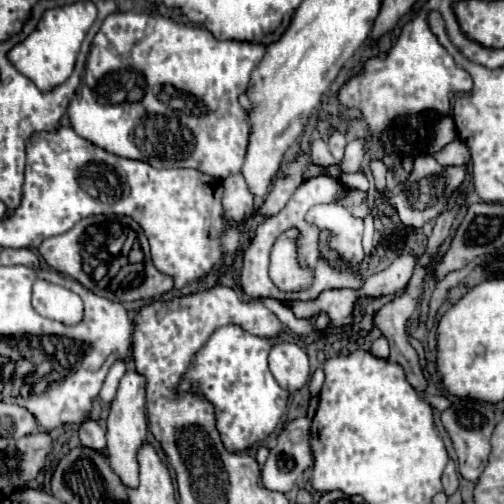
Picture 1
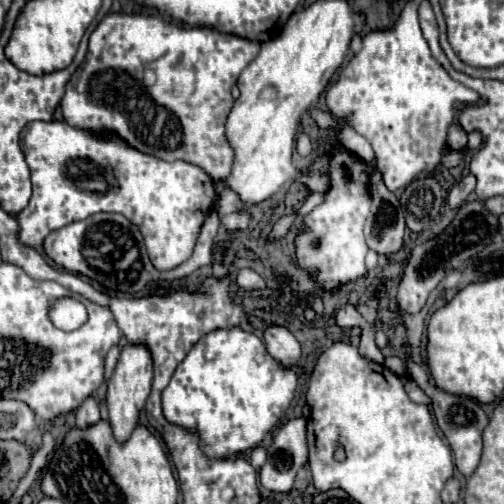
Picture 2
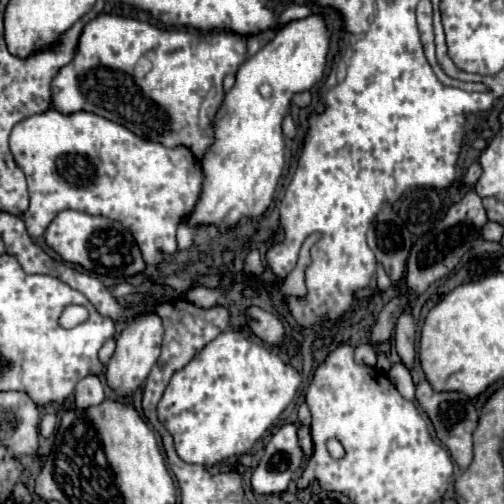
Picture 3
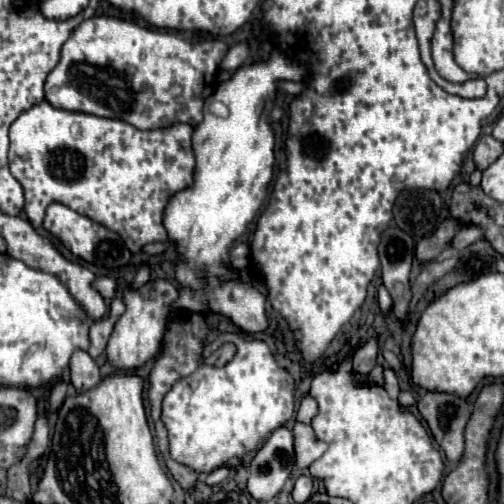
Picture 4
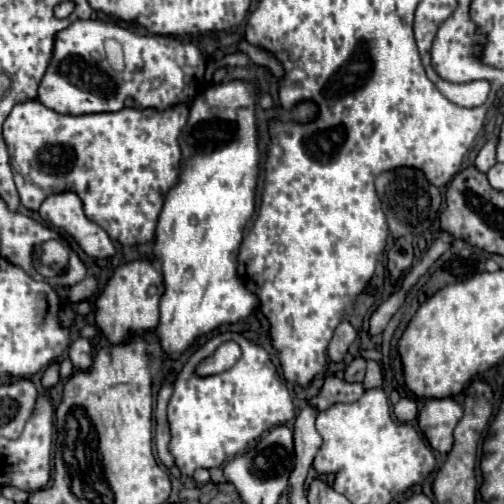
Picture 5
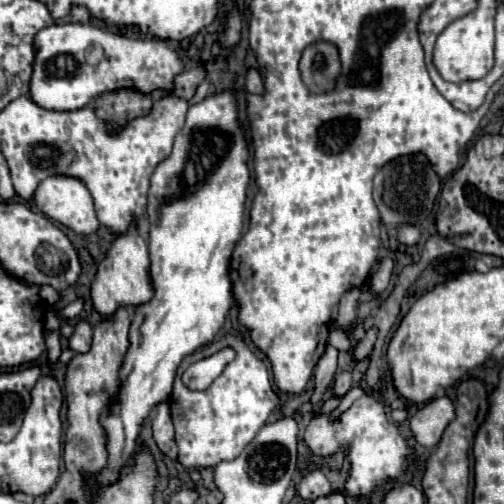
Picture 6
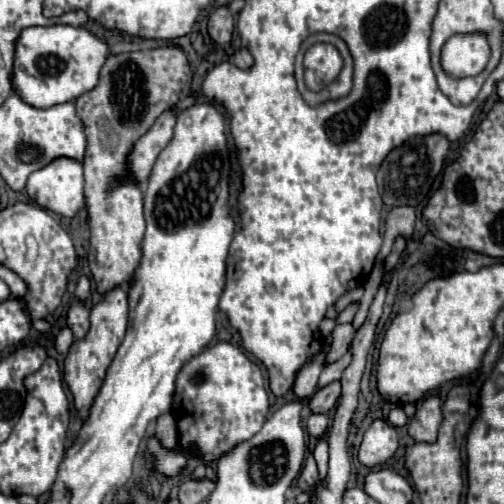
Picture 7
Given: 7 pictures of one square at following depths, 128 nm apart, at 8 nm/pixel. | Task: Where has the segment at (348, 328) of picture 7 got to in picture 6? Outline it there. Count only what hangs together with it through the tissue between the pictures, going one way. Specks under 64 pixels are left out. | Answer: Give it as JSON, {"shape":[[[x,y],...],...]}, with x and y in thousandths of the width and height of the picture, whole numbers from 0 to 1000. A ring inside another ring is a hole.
{"shape":[[[651,687],[647,698],[639,702],[631,726],[627,726],[627,738],[623,738],[623,758],[627,758],[627,774],[623,774],[623,786],[619,786],[623,802],[635,798],[639,782],[659,762],[659,750],[663,750],[663,738],[667,738],[667,722],[671,722],[671,694],[663,687]]]}

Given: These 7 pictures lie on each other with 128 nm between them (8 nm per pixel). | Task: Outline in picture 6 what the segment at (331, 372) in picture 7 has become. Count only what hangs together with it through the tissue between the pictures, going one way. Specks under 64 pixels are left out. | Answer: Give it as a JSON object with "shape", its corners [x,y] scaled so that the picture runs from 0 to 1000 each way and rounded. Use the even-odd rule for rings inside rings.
{"shape":[[[746,651],[726,655],[726,667],[722,667],[714,679],[706,679],[702,690],[694,694],[698,714],[702,714],[702,718],[718,718],[718,714],[734,702],[734,694],[738,694],[738,687],[742,687],[742,675],[746,675]]]}

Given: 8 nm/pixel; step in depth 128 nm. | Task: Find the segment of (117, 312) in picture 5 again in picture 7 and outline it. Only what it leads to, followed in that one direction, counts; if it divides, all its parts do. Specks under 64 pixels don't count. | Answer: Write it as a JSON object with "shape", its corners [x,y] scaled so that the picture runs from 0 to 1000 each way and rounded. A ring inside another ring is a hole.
{"shape":[[[353,91],[234,103],[210,115],[190,175],[147,198],[175,278],[163,317],[179,448],[175,524],[198,579],[258,560],[278,520],[278,480],[286,468],[282,373],[254,341],[254,306],[266,282],[302,254],[310,234],[373,187],[377,163],[381,143]]]}

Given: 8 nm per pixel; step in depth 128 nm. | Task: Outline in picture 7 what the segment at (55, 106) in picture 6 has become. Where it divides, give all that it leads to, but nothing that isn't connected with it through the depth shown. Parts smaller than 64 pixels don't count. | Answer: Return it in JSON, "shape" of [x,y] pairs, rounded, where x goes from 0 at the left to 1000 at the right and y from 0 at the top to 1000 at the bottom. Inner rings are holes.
{"shape":[[[119,48],[48,56],[48,63],[40,63],[40,79],[32,79],[24,175],[52,206],[67,214],[99,214],[123,202],[143,202],[194,167],[194,147],[214,107],[218,95],[159,52]]]}

